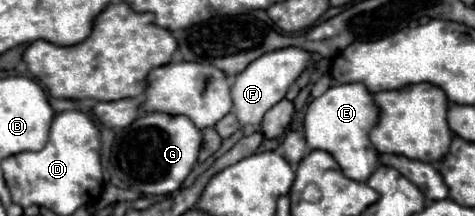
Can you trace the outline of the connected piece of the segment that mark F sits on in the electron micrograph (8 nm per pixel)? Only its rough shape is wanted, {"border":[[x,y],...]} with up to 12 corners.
{"border":[[298,47],[264,53],[232,83],[240,125],[260,125],[312,65]]}

